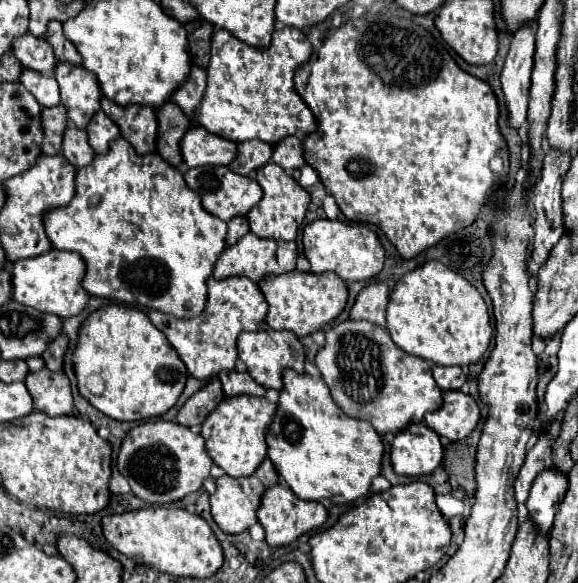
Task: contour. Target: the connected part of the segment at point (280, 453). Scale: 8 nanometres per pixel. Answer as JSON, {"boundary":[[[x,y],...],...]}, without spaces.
{"boundary":[[[283,370],[283,388],[279,392],[277,410],[273,422],[265,434],[267,456],[273,462],[277,474],[287,486],[303,500],[329,500],[331,504],[351,504],[369,496],[371,480],[381,472],[383,442],[369,420],[351,418],[333,402],[327,384],[311,374],[299,374],[295,370]]]}

